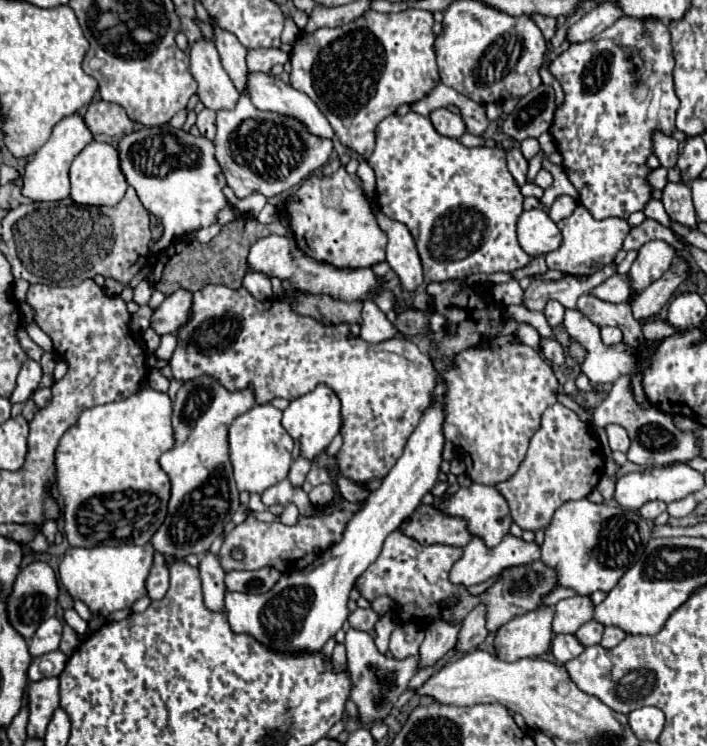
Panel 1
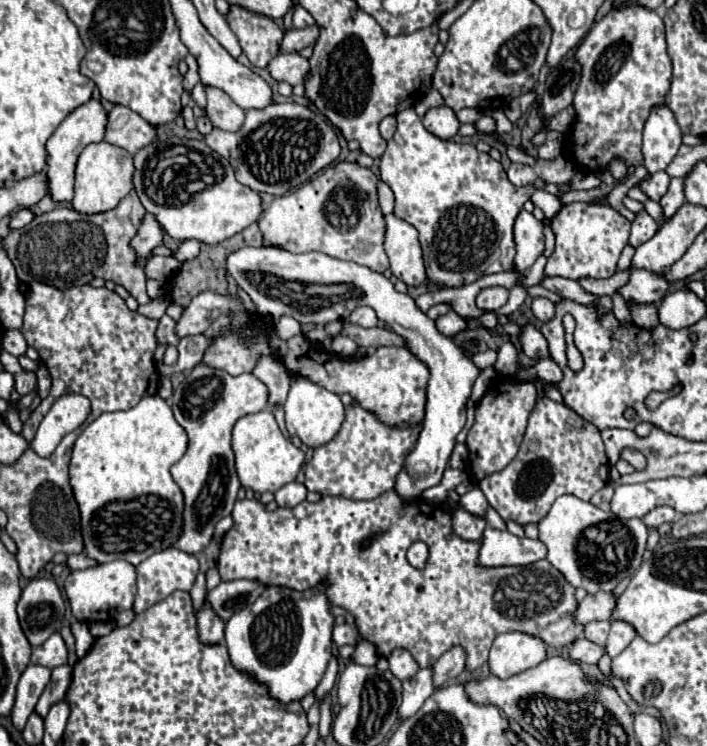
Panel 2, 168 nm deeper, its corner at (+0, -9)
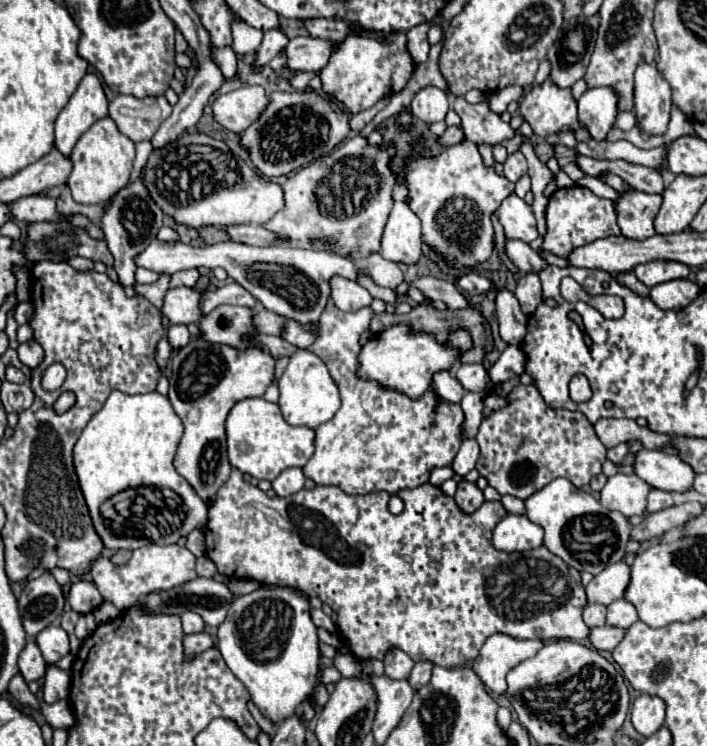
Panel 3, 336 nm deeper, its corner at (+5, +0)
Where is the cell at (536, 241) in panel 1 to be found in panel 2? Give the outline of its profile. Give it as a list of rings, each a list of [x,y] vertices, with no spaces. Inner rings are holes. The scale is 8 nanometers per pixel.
[[[521,211],[515,219],[515,245],[517,257],[515,267],[519,271],[527,271],[539,255],[543,255],[545,237],[543,237],[543,223],[537,221],[531,213]]]

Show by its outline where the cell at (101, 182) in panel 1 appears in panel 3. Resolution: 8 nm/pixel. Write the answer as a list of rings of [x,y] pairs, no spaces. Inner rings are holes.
[[[110,116],[94,122],[76,142],[72,154],[74,170],[68,178],[68,188],[72,196],[80,204],[100,204],[108,202],[120,188],[124,188],[130,180],[130,170],[134,162],[134,142],[126,138]]]

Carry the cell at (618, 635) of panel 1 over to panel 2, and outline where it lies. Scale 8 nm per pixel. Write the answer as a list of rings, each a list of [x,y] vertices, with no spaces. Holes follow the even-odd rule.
[[[611,621],[611,631],[609,631],[609,637],[607,637],[607,655],[609,657],[615,657],[619,655],[633,639],[635,639],[635,629],[629,625],[629,623],[623,623],[623,621]]]

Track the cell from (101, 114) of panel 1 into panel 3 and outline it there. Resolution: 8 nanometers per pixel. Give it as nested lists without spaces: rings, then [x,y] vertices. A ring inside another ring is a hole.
[[[116,96],[110,102],[110,118],[116,122],[118,130],[126,134],[132,142],[150,140],[158,126],[170,116],[172,106],[162,98],[134,98]]]

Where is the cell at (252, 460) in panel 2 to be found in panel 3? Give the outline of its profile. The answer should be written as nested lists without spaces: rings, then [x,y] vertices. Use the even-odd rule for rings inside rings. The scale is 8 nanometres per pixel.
[[[246,398],[236,402],[226,418],[226,436],[230,464],[258,480],[264,478],[272,482],[286,468],[302,468],[314,454],[314,430],[308,426],[290,426],[282,418],[278,404],[264,398]]]

